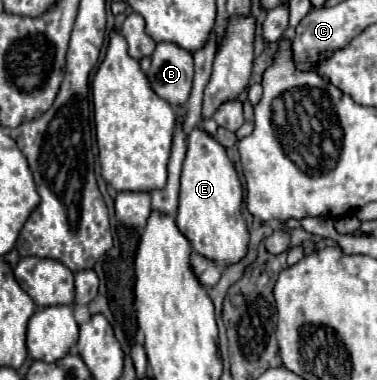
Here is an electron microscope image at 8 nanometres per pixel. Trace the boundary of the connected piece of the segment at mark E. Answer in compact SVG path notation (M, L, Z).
M194 128L194 132L188 136L180 204L176 214L178 230L188 238L194 252L218 266L232 266L246 256L250 236L242 218L242 200L244 190L234 164L226 156L226 150L210 134Z

